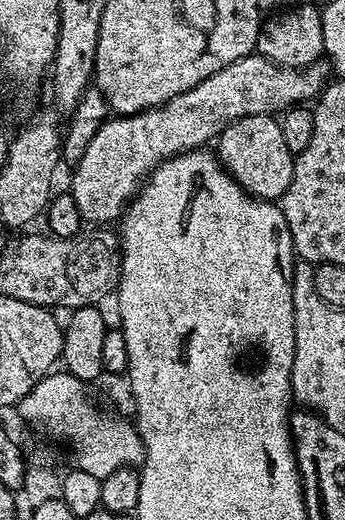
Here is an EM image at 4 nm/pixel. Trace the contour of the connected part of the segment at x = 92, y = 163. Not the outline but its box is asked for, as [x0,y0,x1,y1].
[68,55,328,227]

